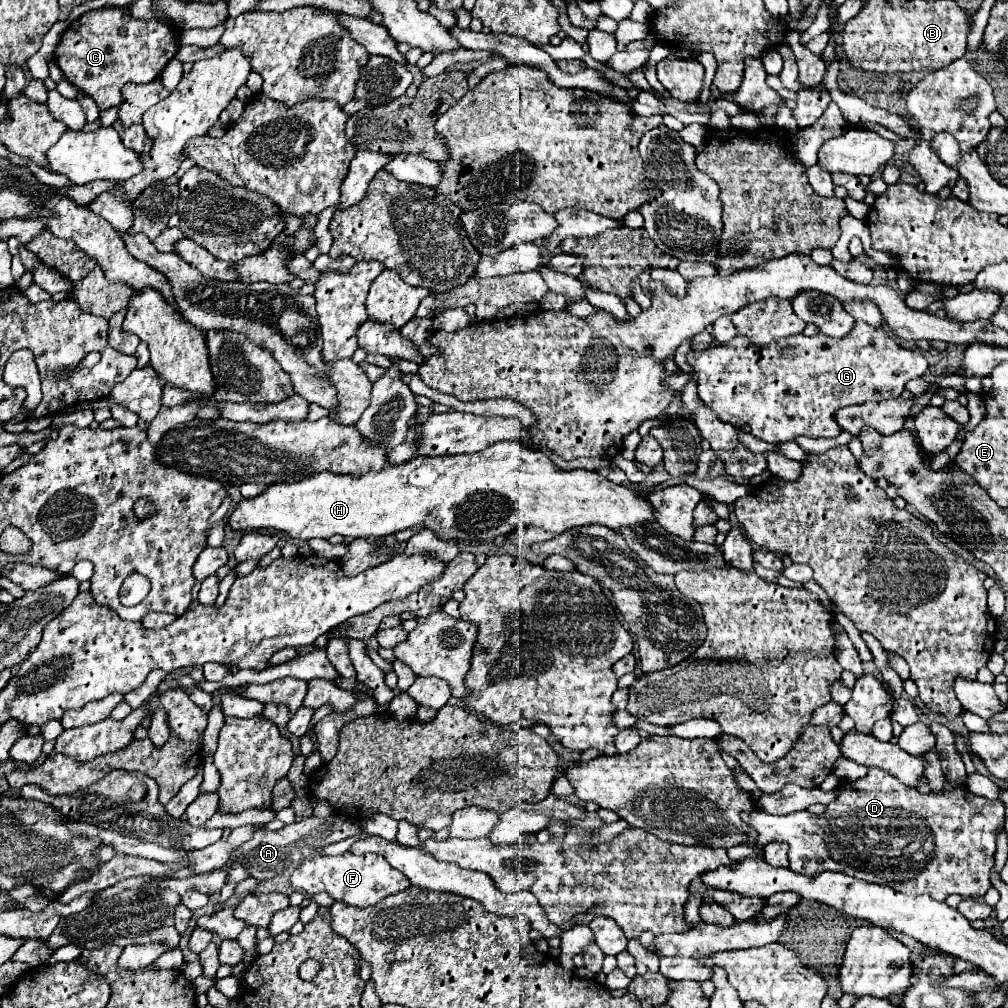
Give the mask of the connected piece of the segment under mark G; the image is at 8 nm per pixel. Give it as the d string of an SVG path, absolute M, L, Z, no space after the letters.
M858 320L852 328L852 332L848 336L844 336L844 340L832 340L830 336L824 336L822 332L814 334L814 336L804 336L804 334L796 334L796 336L788 336L786 340L782 342L772 342L772 344L752 344L746 336L736 336L732 338L728 344L714 344L710 346L708 350L700 350L700 352L688 352L688 362L690 366L694 368L694 372L698 374L698 396L700 400L704 400L704 404L708 404L718 416L720 420L732 424L732 426L744 426L748 424L754 432L754 436L758 440L764 440L764 442L772 442L772 444L780 444L780 442L794 442L796 436L810 436L810 438L836 438L842 430L840 428L834 428L834 414L848 406L848 404L864 404L864 402L880 402L880 400L888 400L888 398L898 398L906 386L908 380L914 380L914 378L920 378L924 372L926 372L926 358L920 354L920 352L914 352L914 350L908 350L908 348L902 348L886 330L884 326L882 328L872 328L868 324L864 324L862 320Z

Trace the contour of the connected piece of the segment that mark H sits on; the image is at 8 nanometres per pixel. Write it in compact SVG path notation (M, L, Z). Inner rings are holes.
M496 442L476 454L456 454L440 458L414 458L400 466L386 464L380 472L366 472L364 476L344 476L320 472L292 484L268 486L260 496L242 500L232 512L230 526L234 530L274 528L286 532L290 538L312 540L342 534L344 538L382 538L398 530L432 530L442 540L492 540L500 534L510 534L520 524L540 526L550 532L566 532L574 526L600 524L608 528L634 526L638 522L654 520L652 506L640 498L636 490L614 484L598 472L562 470L546 454L524 446L522 442Z

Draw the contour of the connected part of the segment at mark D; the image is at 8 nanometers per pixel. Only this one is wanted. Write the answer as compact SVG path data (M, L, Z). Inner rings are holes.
M870 768L870 774L866 778L840 786L838 798L828 804L828 808L826 808L826 812L822 816L812 816L810 812L792 812L792 814L786 814L786 816L772 816L772 814L766 814L762 810L752 810L750 814L742 814L742 820L750 828L756 830L756 838L754 838L756 846L764 848L772 840L774 842L786 842L790 846L790 866L794 868L794 872L808 874L808 876L816 876L816 874L826 872L826 870L828 872L842 872L842 874L848 874L848 876L854 876L854 878L860 878L860 880L866 880L866 882L874 882L874 884L882 884L882 886L892 886L896 892L902 892L902 894L908 894L908 896L930 894L934 900L944 902L950 894L960 894L962 898L982 898L988 892L988 888L992 886L990 880L988 880L988 874L990 874L990 870L994 866L996 830L998 830L998 824L1004 822L1004 804L1000 800L990 804L990 800L970 794L966 788L958 788L956 790L950 784L946 784L946 792L942 792L942 794L928 794L926 796L926 794L920 794L916 788L908 788L908 786L900 784L900 780L896 780L890 772L884 772L882 768Z

